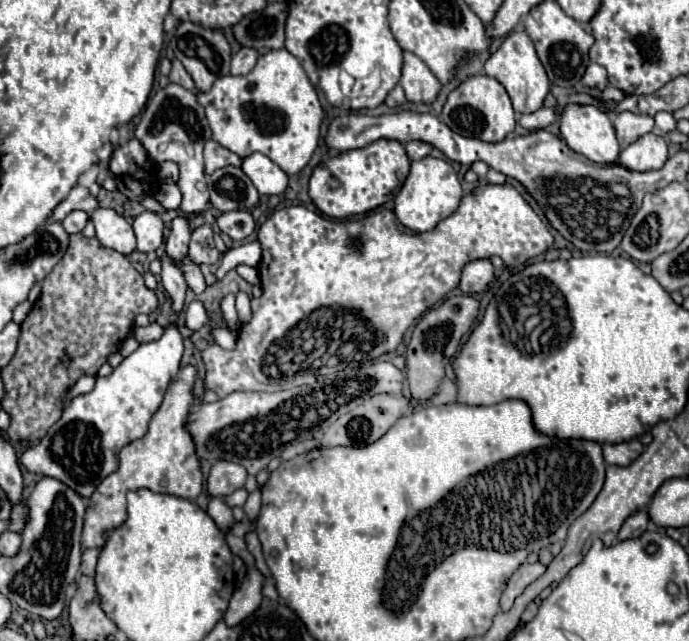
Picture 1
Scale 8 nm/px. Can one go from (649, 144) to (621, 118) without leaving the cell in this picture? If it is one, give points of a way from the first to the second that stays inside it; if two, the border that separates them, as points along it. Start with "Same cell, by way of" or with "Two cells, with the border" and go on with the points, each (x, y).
Two cells, with the border (621, 150), (634, 143), (638, 137), (654, 131)

